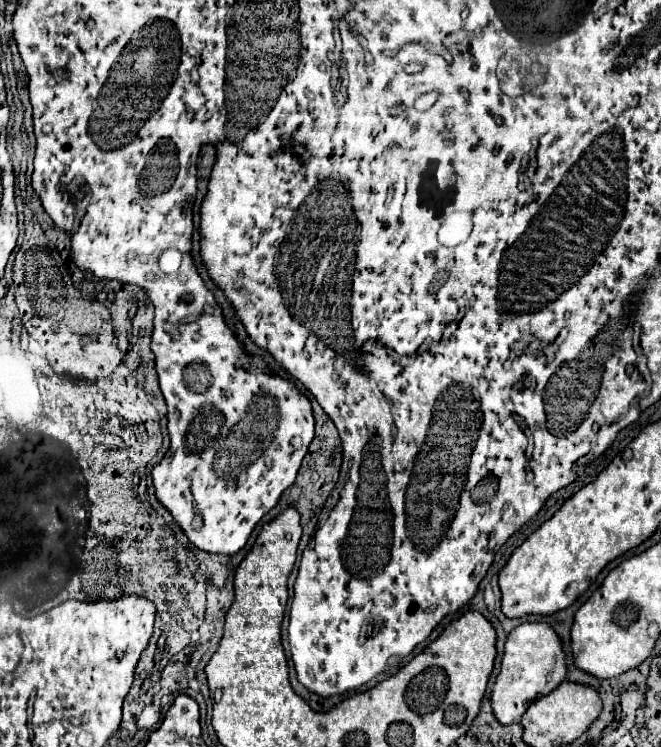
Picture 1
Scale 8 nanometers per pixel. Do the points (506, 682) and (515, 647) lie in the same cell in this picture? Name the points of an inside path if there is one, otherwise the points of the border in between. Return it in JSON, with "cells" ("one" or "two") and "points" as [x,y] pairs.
{"cells":"one","points":[[517,662]]}

